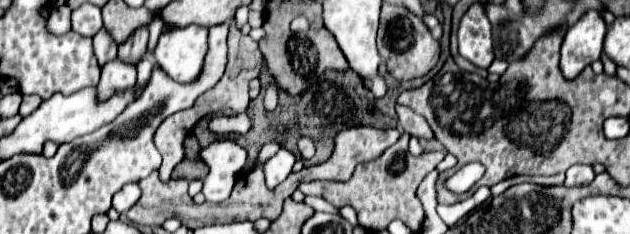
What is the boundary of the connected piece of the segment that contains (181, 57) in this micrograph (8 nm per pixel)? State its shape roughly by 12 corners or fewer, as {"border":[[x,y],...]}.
{"border":[[208,29],[160,35],[154,57],[174,81],[202,75]]}

